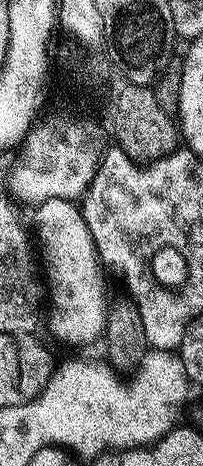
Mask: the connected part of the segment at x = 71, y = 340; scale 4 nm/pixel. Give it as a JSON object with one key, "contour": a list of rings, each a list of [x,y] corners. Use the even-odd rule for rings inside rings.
{"contour":[[[50,198],[49,200],[41,200],[39,201],[38,207],[40,208],[36,212],[36,232],[34,228],[34,236],[40,239],[40,252],[44,255],[44,272],[43,275],[46,277],[46,296],[52,299],[52,313],[47,313],[46,316],[46,324],[48,320],[48,328],[53,332],[54,335],[57,336],[58,339],[62,340],[66,344],[88,344],[91,340],[99,341],[104,334],[104,324],[108,321],[108,310],[110,307],[110,299],[108,300],[108,296],[104,293],[104,276],[106,277],[105,269],[102,267],[100,262],[100,255],[96,252],[96,247],[94,246],[94,242],[92,241],[92,235],[90,234],[90,230],[86,226],[86,222],[84,221],[83,211],[79,207],[76,208],[75,203],[71,199],[63,200],[62,198]]]}

